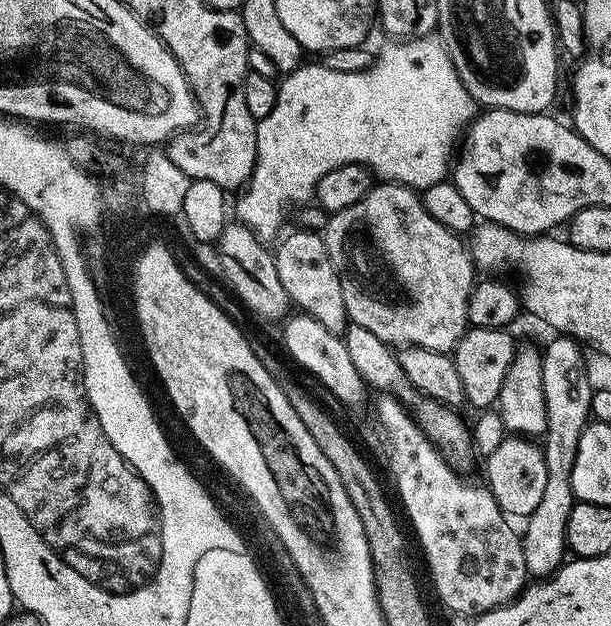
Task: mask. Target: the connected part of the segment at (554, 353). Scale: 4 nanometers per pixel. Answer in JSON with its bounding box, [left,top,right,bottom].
[521,335,594,579]

